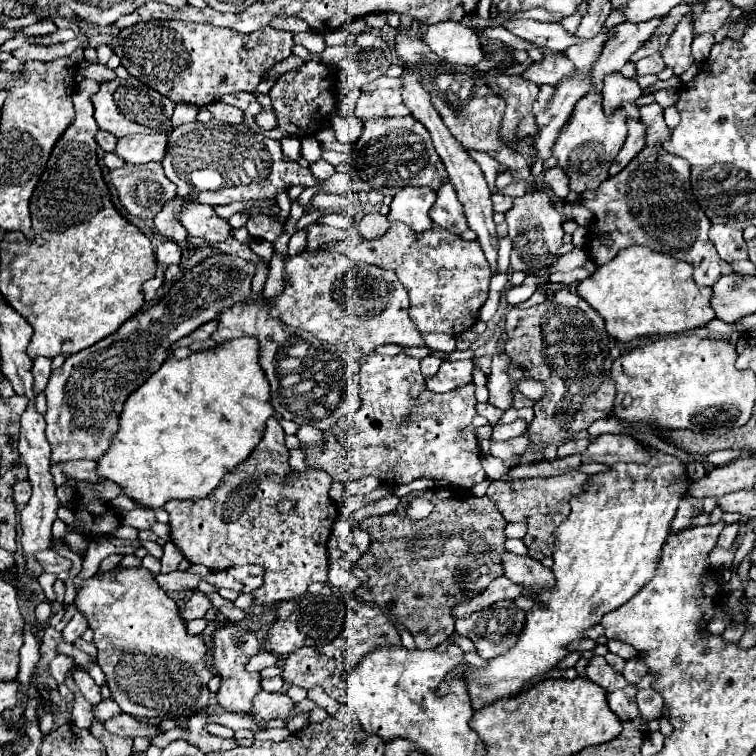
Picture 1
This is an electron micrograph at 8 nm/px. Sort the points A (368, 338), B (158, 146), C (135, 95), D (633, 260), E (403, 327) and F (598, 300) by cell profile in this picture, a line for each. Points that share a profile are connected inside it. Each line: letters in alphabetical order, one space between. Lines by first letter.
A E
B
C
D F

